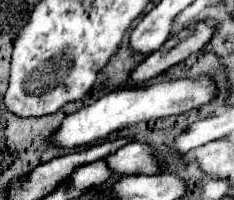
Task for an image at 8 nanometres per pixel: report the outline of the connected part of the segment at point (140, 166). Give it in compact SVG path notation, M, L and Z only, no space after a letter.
M126 143L116 153L104 157L108 169L118 175L154 175L160 173L154 153L144 143Z

